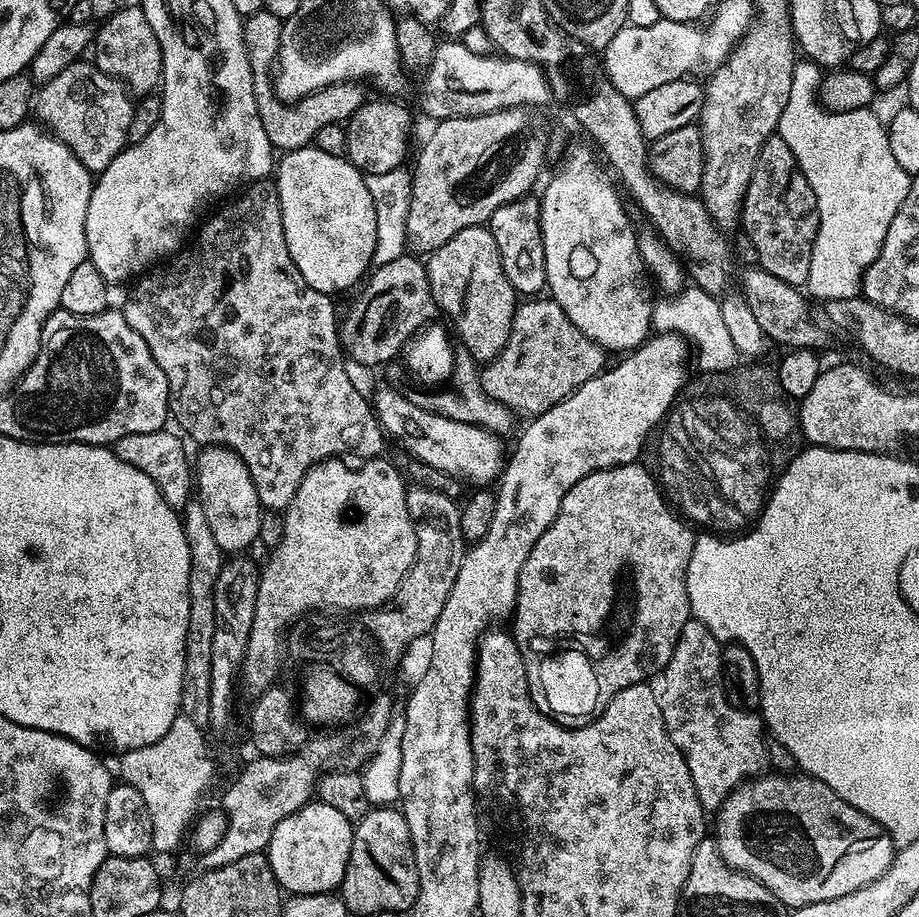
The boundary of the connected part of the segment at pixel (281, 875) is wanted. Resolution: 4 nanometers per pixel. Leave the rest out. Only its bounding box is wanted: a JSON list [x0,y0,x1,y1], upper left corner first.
[266,802,353,896]

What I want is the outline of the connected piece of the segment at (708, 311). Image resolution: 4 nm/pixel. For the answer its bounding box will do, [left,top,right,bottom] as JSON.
[652,286,742,373]

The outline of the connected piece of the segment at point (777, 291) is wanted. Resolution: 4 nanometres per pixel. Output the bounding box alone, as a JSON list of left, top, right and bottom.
[738,267,830,350]

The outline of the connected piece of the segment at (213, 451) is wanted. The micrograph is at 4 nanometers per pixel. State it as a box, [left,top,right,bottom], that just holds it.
[194,446,262,554]

